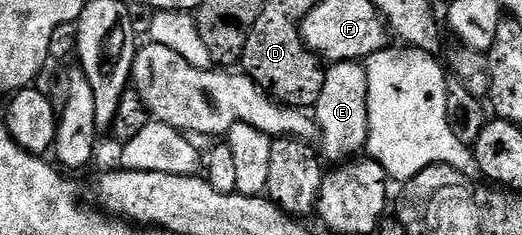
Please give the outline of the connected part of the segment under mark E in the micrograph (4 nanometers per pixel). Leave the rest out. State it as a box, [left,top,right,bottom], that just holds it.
[315,61,369,164]

